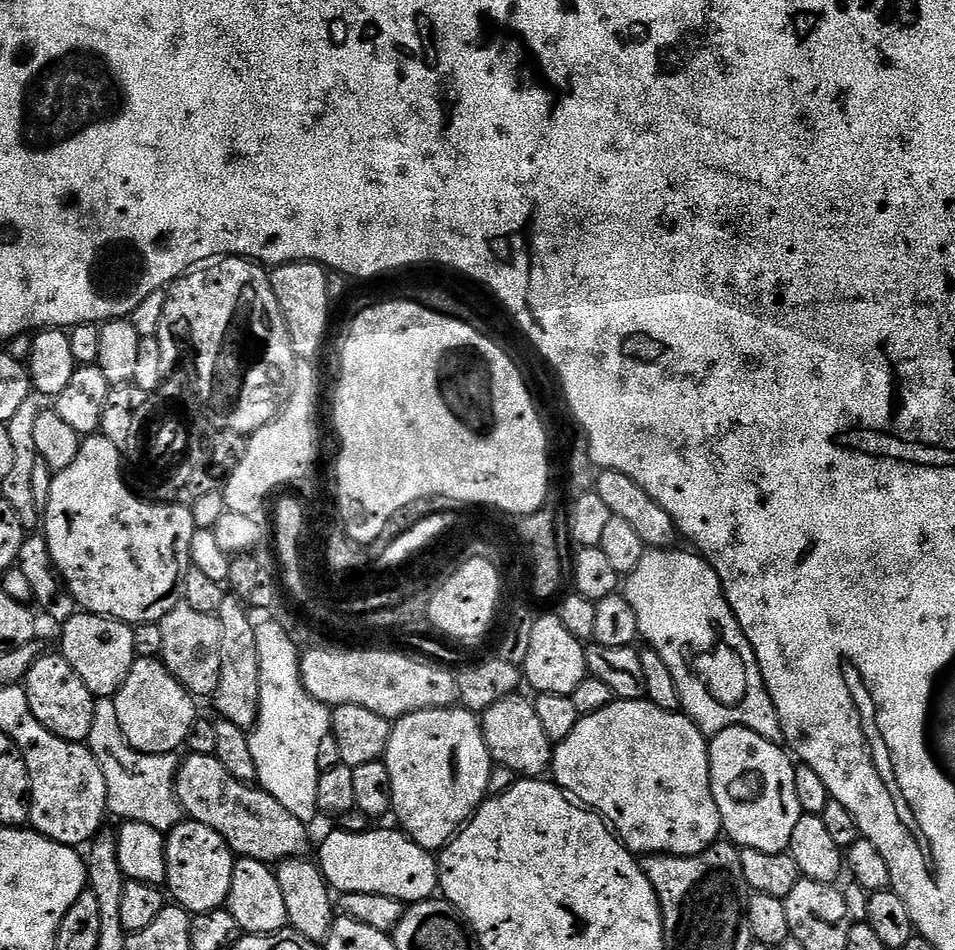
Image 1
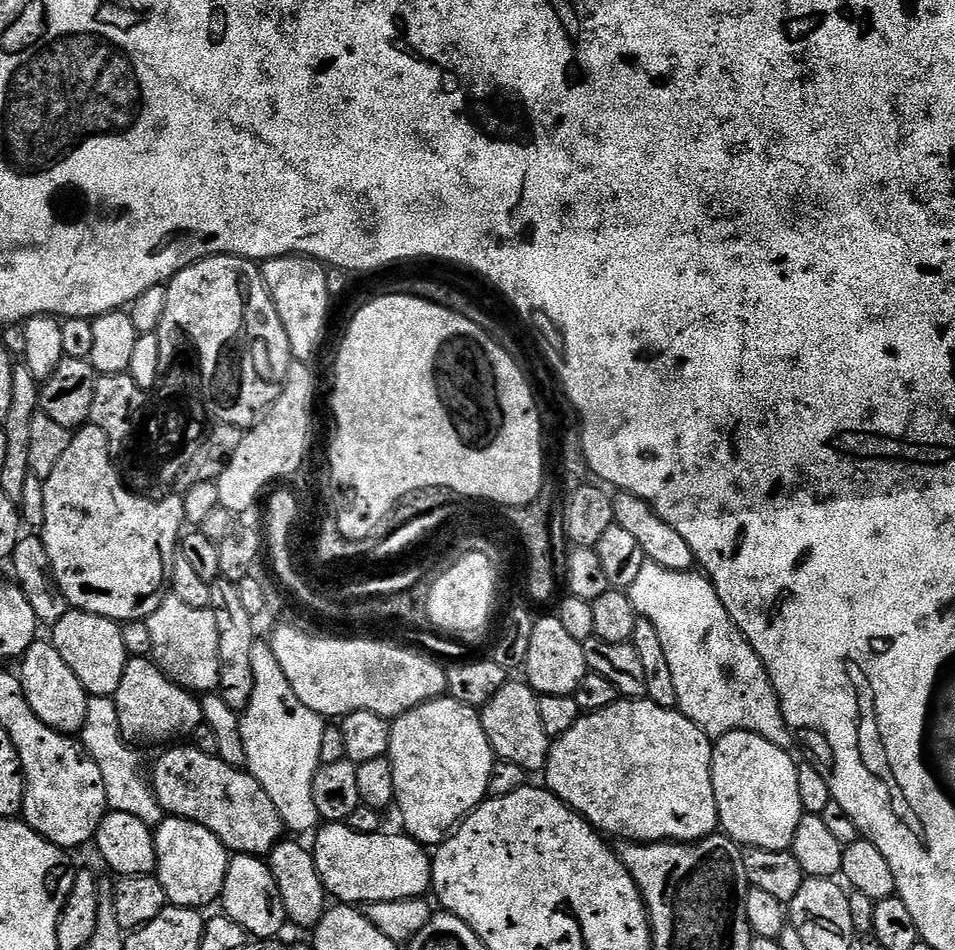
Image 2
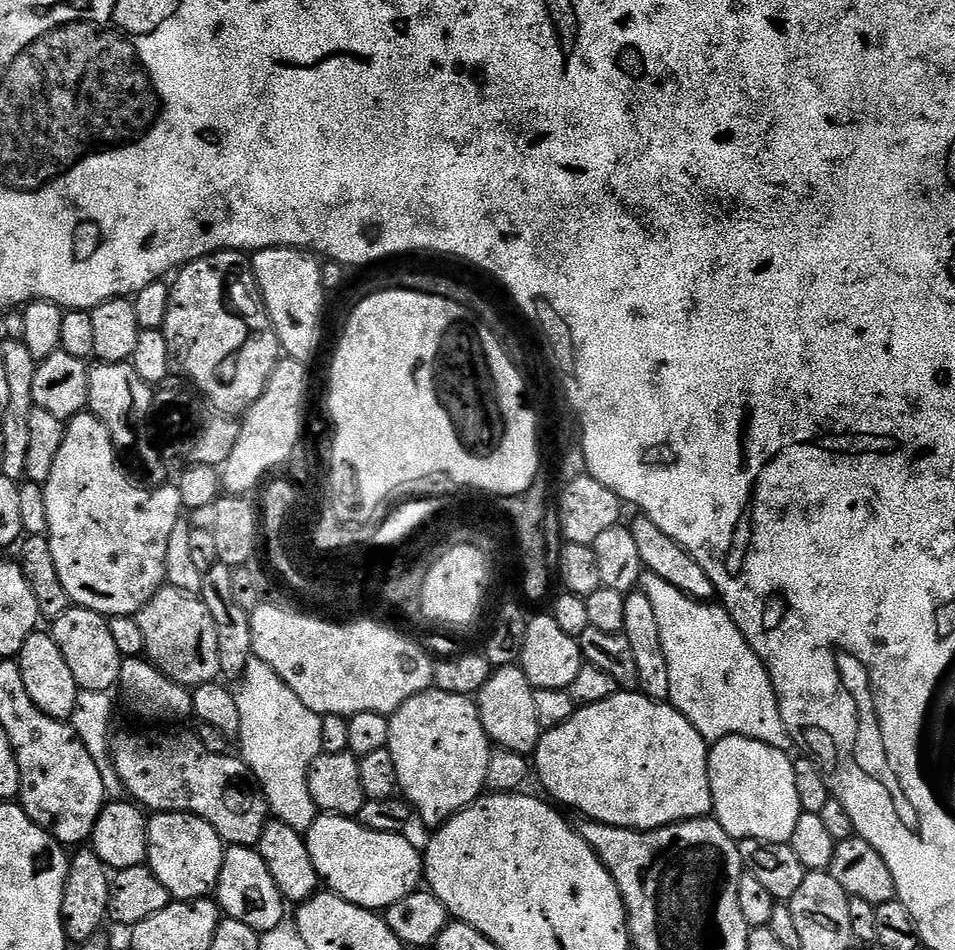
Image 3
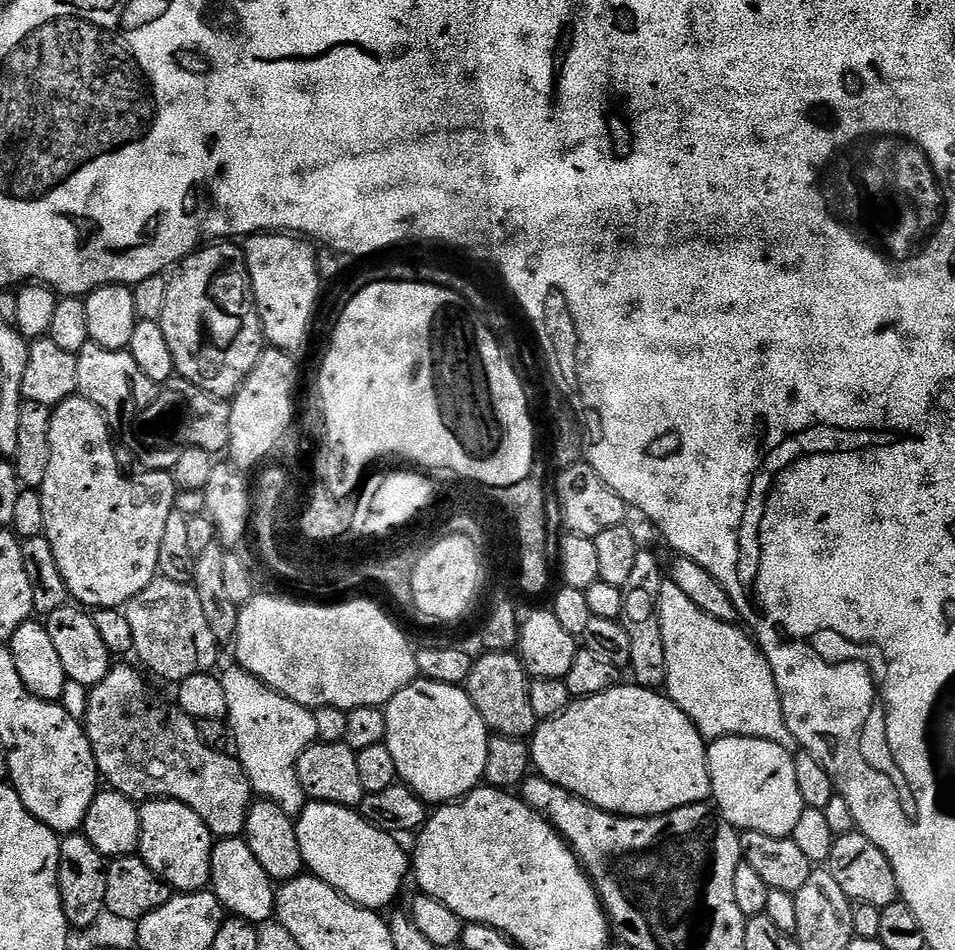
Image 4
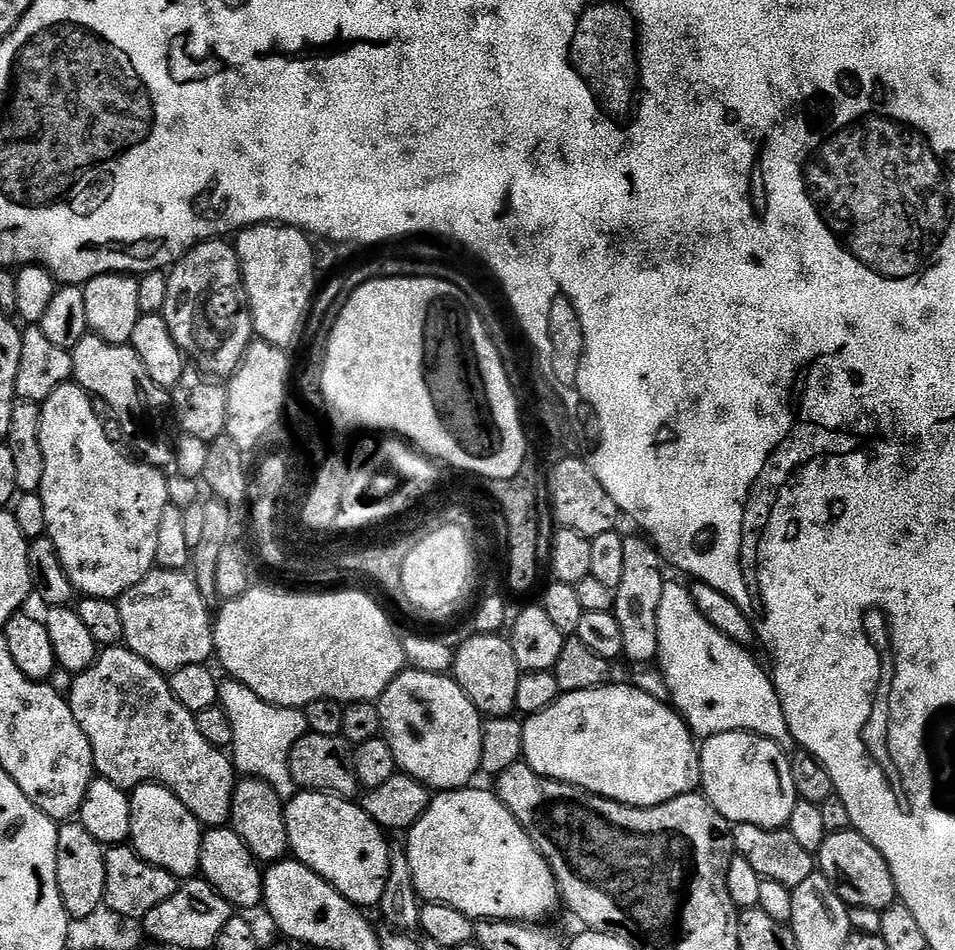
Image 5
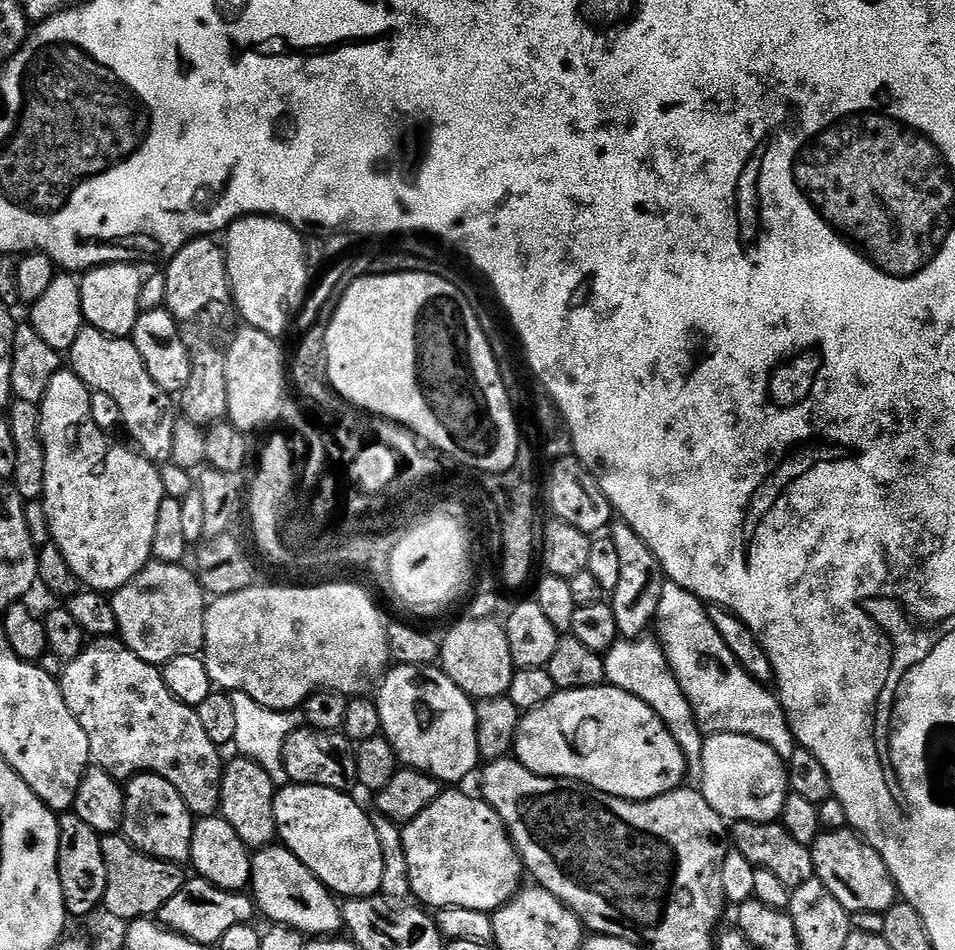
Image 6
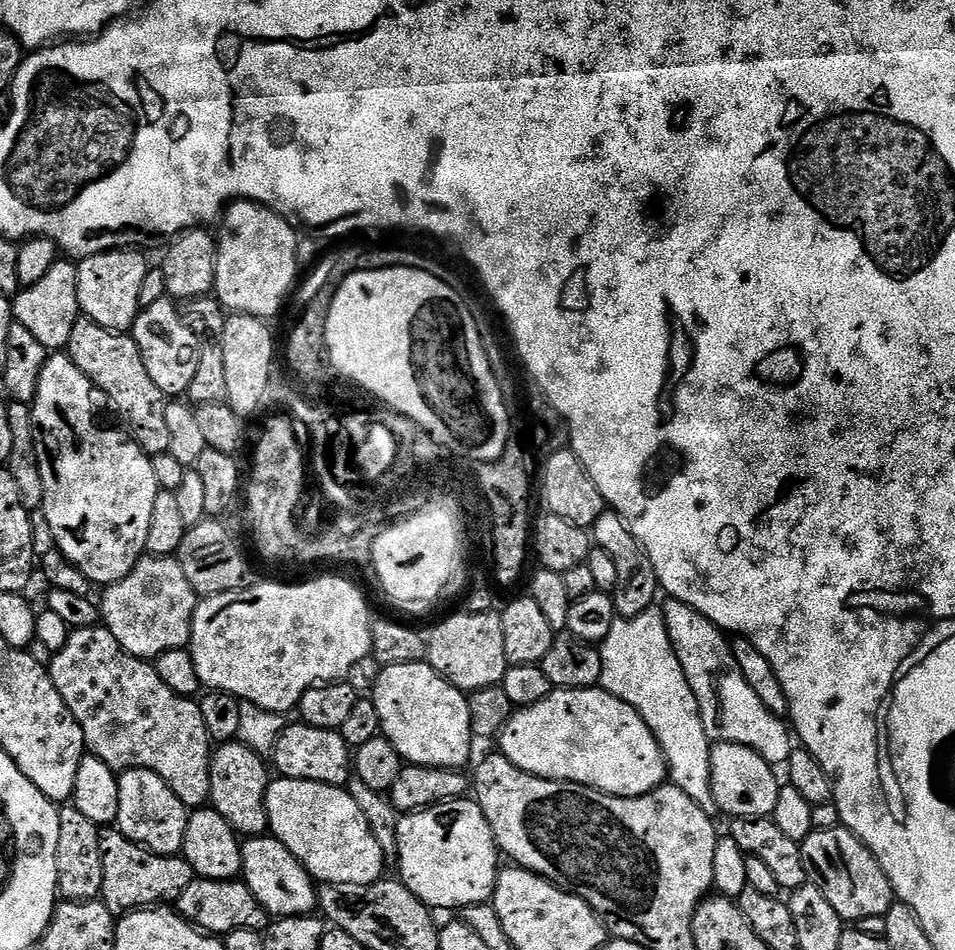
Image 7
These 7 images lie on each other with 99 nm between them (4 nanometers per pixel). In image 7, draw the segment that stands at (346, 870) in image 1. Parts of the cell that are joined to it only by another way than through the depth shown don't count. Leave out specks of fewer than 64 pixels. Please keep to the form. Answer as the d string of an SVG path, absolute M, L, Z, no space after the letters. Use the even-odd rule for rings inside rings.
M276 778L266 794L271 835L298 858L298 862L320 884L366 886L385 875L382 846L378 846L358 802L344 788L329 784Z

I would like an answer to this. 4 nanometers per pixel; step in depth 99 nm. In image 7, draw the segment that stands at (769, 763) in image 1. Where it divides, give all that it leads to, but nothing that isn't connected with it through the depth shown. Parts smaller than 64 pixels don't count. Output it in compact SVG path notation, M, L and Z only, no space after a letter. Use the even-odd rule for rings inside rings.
M713 743L712 757L712 789L716 799L716 807L728 818L737 816L771 817L774 806L778 803L781 781L776 781L777 769L767 764L752 748L737 744Z

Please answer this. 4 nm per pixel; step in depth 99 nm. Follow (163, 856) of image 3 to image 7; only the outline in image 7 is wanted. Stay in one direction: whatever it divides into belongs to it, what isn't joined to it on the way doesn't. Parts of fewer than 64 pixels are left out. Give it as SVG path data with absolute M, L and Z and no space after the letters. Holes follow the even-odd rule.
M129 768L118 776L118 818L115 827L121 834L130 838L130 842L140 844L143 848L149 848L154 854L163 856L178 856L184 851L184 839L186 838L186 826L190 810L150 770L141 768Z

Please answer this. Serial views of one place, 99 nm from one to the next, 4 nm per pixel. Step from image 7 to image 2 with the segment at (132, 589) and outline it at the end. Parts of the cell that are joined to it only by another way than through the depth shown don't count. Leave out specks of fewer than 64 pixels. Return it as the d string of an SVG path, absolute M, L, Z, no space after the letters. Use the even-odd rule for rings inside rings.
M171 594L147 618L153 650L151 659L180 688L186 688L193 694L212 694L220 687L220 655L218 654L218 622L211 608L189 606L182 598Z

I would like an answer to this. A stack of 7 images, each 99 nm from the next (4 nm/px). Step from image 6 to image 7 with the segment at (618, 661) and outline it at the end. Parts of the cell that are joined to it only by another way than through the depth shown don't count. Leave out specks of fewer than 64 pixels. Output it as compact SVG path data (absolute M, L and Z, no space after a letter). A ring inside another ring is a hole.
M663 607L647 608L634 618L616 619L614 626L610 626L610 634L606 634L598 647L602 658L599 687L614 698L622 698L622 702L642 714L642 722L650 726L668 764L670 783L678 786L682 794L694 798L708 816L715 817L718 809L710 766L713 741L706 734L706 726L702 726L698 698L694 698L694 690L690 690L690 682L686 682L686 670L682 670L682 662L678 662L678 654L674 654Z

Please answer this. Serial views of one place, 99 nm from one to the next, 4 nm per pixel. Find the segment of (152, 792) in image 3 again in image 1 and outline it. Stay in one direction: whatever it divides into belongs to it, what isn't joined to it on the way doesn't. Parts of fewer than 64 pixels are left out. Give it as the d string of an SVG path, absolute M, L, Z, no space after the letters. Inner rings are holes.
M188 754L183 757L180 769L176 775L176 797L178 798L178 802L184 807L184 814L187 819L202 822L202 826L210 826L210 830L222 834L222 838L231 846L233 853L235 853L237 857L246 860L257 860L269 866L276 866L279 865L281 860L295 860L303 857L305 853L307 853L304 851L308 848L309 825L304 824L298 818L294 818L294 814L290 814L290 810L286 810L286 806L282 806L282 802L278 802L278 798L274 798L268 792L264 791L263 788L253 786L252 784L244 784L238 778L234 778L230 774L230 770L226 770L226 766L222 766L222 762L218 762L218 758L215 754L211 756L194 756Z

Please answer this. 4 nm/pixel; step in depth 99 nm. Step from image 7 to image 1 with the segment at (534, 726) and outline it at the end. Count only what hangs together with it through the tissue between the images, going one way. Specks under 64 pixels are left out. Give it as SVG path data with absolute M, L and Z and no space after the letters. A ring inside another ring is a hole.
M645 698L643 700L617 700L610 706L598 710L589 716L581 716L580 721L570 730L565 740L555 745L552 753L551 779L563 788L569 796L575 798L581 805L604 817L605 821L614 829L617 836L623 840L629 852L633 854L663 854L666 856L697 856L705 852L712 844L717 843L722 836L720 811L714 802L712 783L710 782L710 766L708 765L709 741L705 733L696 727L693 720L680 712L667 712Z

